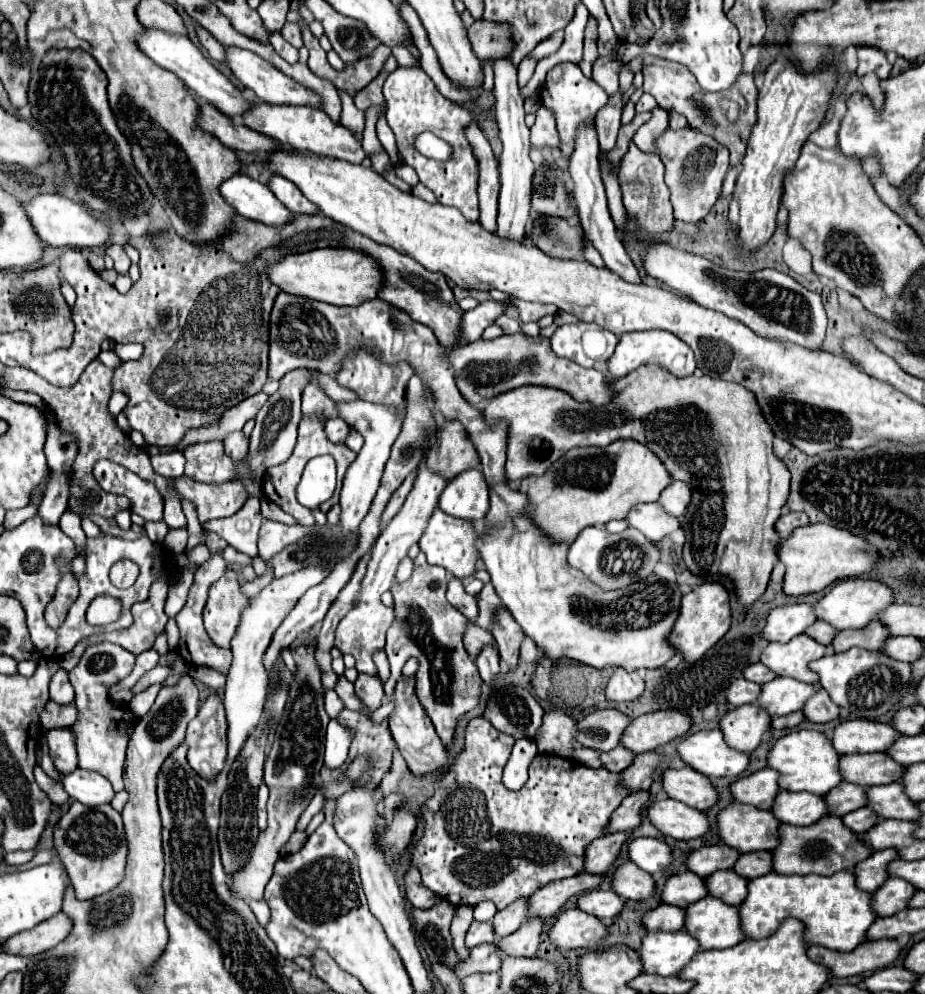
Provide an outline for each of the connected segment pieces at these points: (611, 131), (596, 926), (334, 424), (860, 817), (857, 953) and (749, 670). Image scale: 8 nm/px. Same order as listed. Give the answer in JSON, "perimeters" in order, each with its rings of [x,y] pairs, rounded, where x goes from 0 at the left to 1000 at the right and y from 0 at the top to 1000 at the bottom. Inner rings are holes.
{"perimeters":[[[[672,91],[657,99],[657,105],[644,113],[644,133],[649,141],[649,149],[659,153],[666,145],[668,129],[670,129],[670,115],[672,115]]],[[[625,913],[608,915],[597,934],[592,936],[595,948],[603,956],[616,954],[644,954],[644,950],[655,942],[655,932],[640,920]]],[[[357,421],[357,423],[352,425],[355,443],[361,445],[361,447],[372,447],[376,435],[378,435],[376,427],[372,427],[372,423],[368,423],[368,421]]],[[[928,813],[915,821],[910,821],[910,827],[923,837],[923,839],[934,839],[938,833],[943,833],[949,827],[949,821],[941,813]]],[[[945,946],[932,948],[921,958],[904,958],[891,952],[874,952],[876,966],[893,972],[899,982],[915,984],[934,978],[945,978],[969,968],[973,950],[969,946]]],[[[817,666],[817,668],[809,668],[809,670],[804,672],[804,682],[811,684],[811,686],[817,686],[817,688],[826,688],[828,684],[839,682],[839,678],[835,678],[826,668]]]]}

